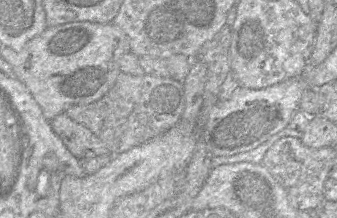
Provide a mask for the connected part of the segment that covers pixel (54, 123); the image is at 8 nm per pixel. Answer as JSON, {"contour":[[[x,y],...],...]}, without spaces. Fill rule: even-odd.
{"contour":[[[65,113],[57,115],[50,123],[54,133],[63,141],[71,154],[76,158],[83,159],[93,133]]]}

